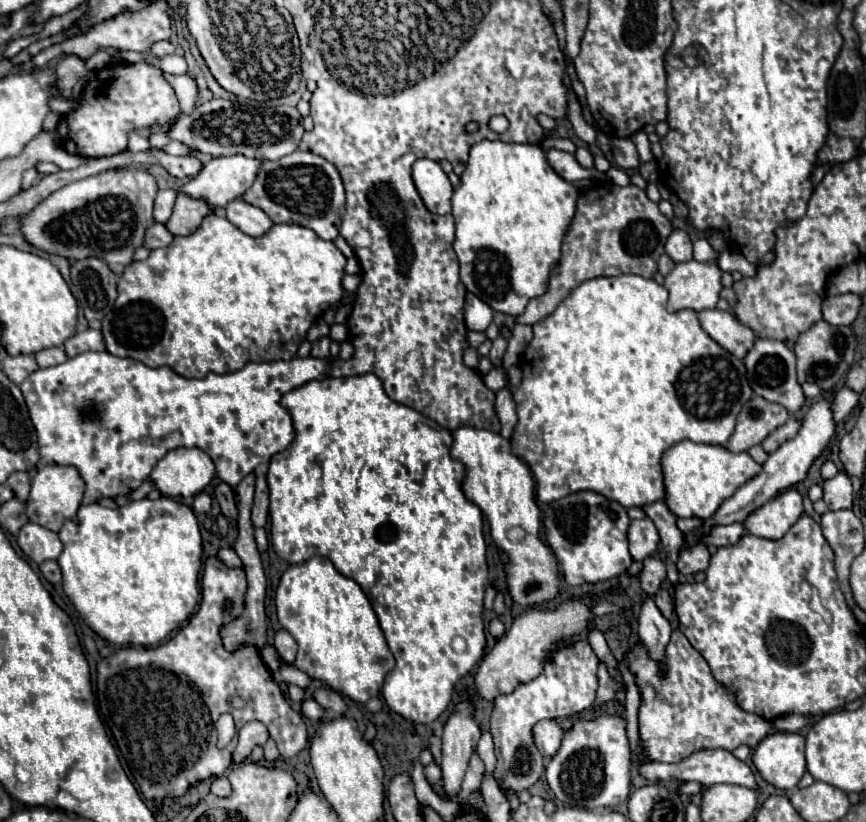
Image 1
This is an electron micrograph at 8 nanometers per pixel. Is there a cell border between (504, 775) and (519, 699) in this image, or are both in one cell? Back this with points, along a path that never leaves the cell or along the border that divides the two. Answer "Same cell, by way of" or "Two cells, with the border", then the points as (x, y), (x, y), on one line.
Same cell, by way of (505, 736)

